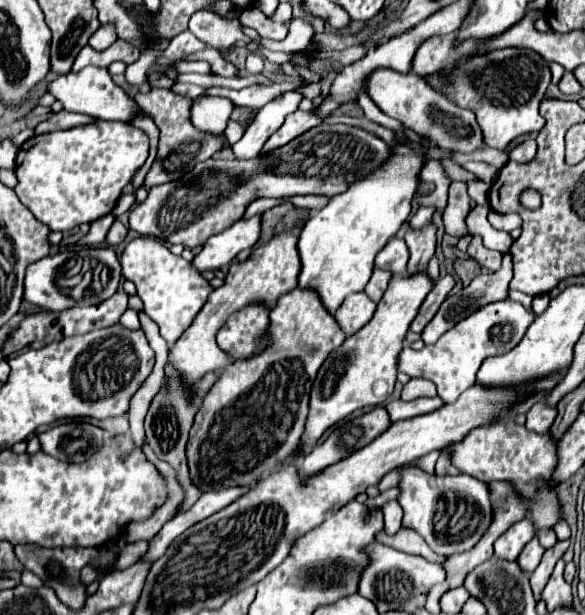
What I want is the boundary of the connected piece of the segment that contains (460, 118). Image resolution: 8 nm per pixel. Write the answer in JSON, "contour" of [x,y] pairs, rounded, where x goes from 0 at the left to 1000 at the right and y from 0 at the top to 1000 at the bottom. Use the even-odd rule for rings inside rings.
{"contour":[[[646,111],[626,127],[622,150],[656,185],[684,195],[697,211],[711,218],[728,218],[728,224],[738,224],[738,231],[745,231],[759,244],[797,250],[827,237],[824,211],[814,198],[814,189],[803,179],[783,176],[762,156],[745,150],[728,127],[718,127],[704,117],[684,120],[667,111]]]}

